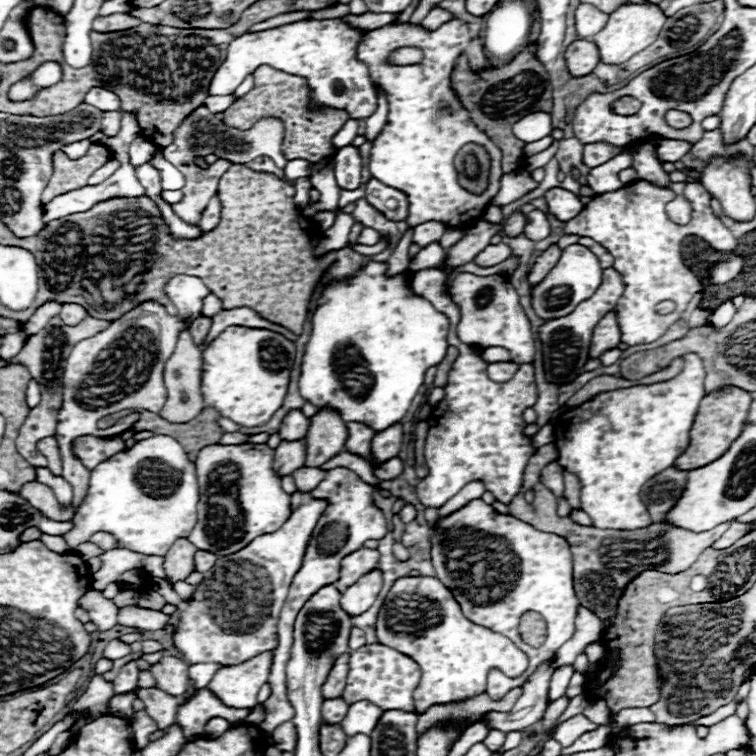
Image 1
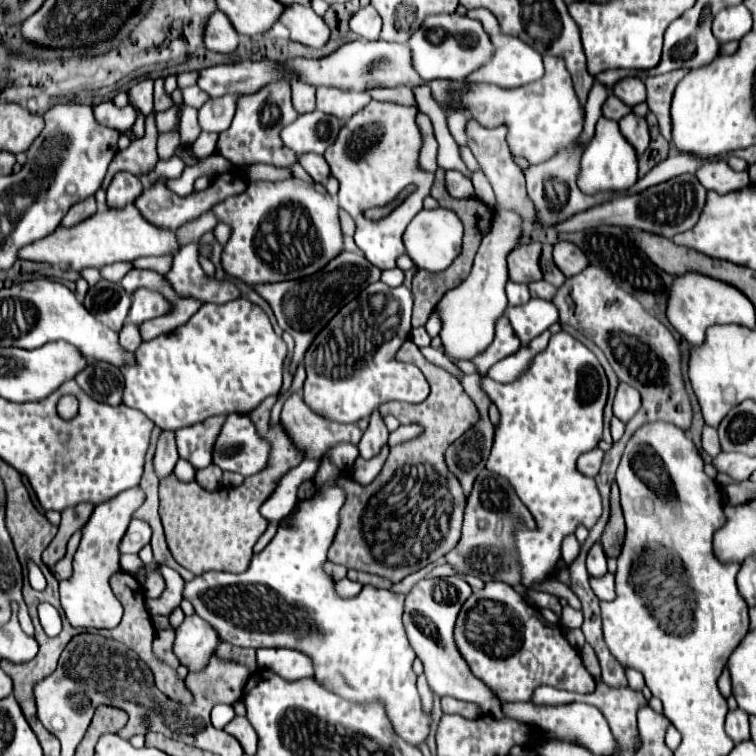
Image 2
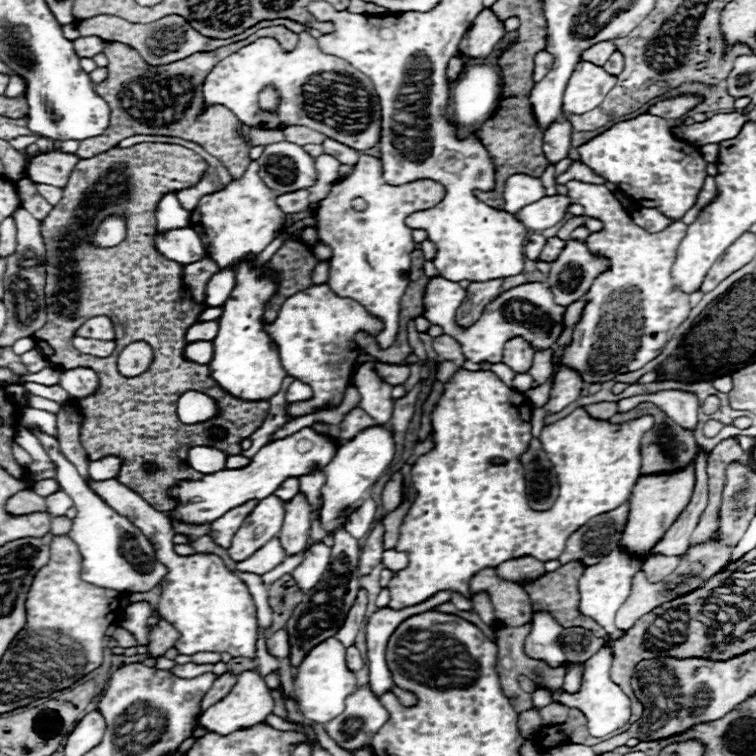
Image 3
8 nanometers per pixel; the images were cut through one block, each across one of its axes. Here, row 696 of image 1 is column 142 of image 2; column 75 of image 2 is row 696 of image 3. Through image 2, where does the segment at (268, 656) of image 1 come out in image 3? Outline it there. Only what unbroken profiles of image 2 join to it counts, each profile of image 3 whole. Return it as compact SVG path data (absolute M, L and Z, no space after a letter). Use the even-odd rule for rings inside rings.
M248 670L248 672L238 674L236 686L232 688L232 692L226 698L222 698L218 704L210 706L200 716L200 726L206 728L208 732L214 732L214 734L220 734L220 736L228 736L228 734L232 734L236 730L242 730L242 728L248 728L252 724L264 722L266 716L272 714L272 710L274 710L274 700L270 696L270 688L266 686L264 678L258 676L258 672Z

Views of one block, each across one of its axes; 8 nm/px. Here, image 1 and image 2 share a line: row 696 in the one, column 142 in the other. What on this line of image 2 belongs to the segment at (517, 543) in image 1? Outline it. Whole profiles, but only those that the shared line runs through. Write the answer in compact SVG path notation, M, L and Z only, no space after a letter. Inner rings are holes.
M128 488L120 492L116 498L102 502L94 508L92 518L82 528L82 542L78 546L78 552L74 554L72 562L72 578L60 580L60 604L64 610L64 616L73 627L111 629L118 626L122 619L123 607L114 596L109 584L111 576L120 571L120 553L118 546L120 540L128 528L128 522L134 514L134 510L144 502L144 492L136 488Z

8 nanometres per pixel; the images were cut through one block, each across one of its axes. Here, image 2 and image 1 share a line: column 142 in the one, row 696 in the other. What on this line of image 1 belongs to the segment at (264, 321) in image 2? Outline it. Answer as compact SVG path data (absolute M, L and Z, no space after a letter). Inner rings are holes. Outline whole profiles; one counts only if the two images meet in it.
M380 642L366 644L350 654L348 678L346 678L346 688L344 688L342 698L346 700L348 706L354 702L360 702L360 700L368 700L368 702L380 706L382 710L416 712L412 694L414 694L416 686L420 684L420 676L422 676L422 670L414 660L410 660L410 656L406 656L394 648L386 648Z

